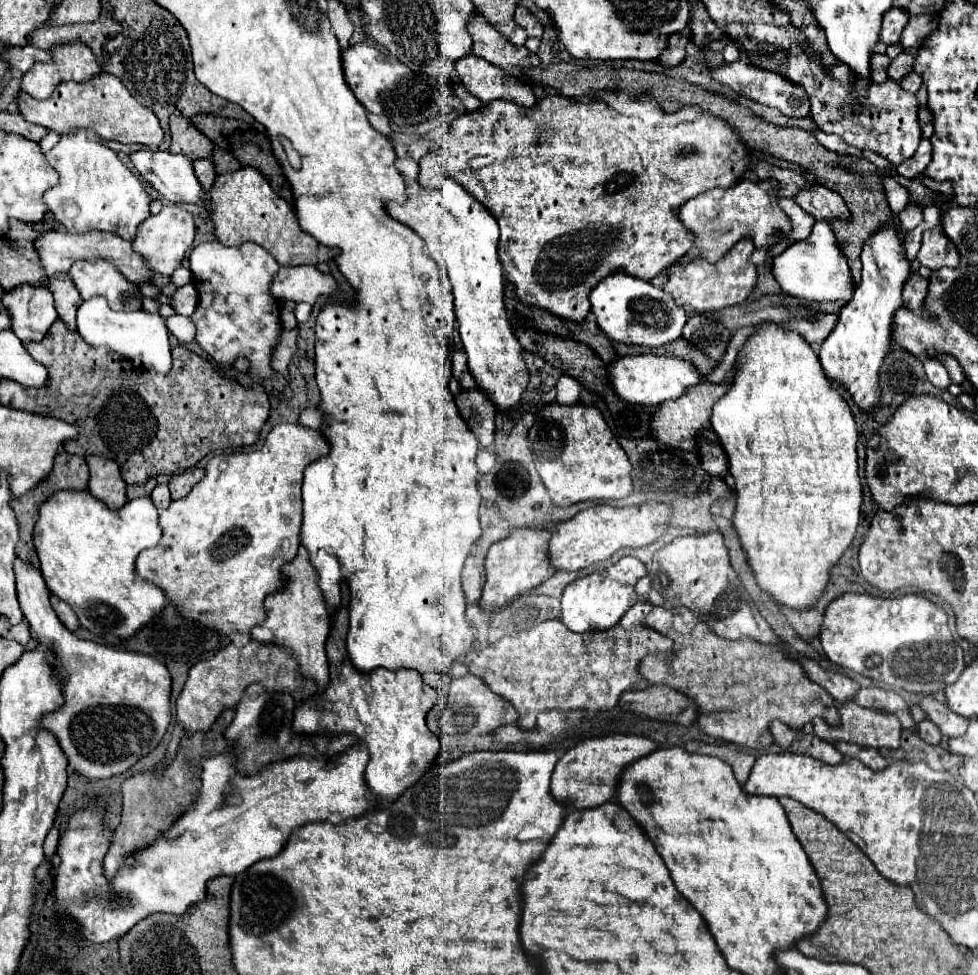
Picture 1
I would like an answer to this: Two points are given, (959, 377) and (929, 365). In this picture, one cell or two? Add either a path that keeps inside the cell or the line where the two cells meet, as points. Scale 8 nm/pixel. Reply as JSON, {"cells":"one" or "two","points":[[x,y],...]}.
{"cells":"two","points":[[934,357],[938,358],[946,366],[953,383]]}

